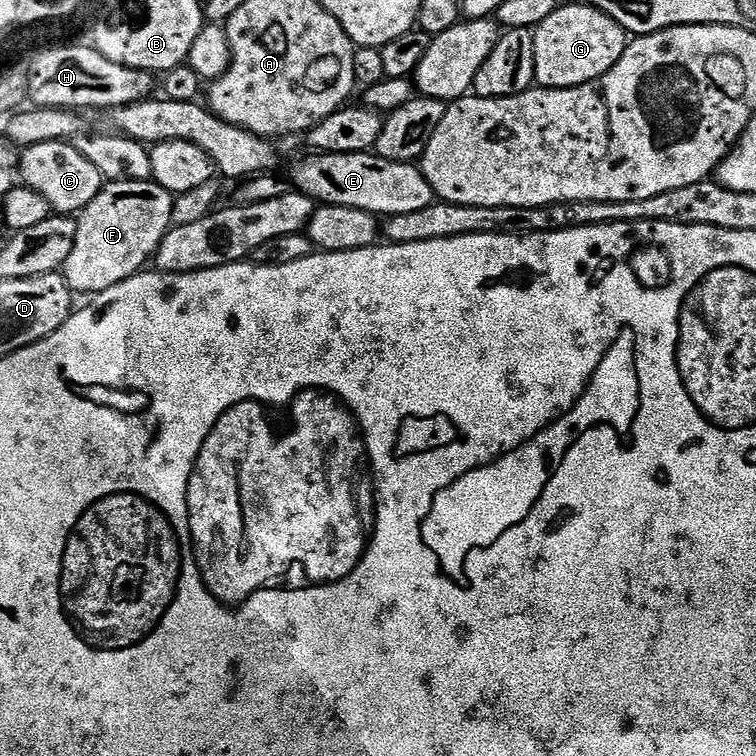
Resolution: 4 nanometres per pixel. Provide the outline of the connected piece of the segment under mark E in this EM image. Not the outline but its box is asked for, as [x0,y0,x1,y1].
[290,152,434,218]

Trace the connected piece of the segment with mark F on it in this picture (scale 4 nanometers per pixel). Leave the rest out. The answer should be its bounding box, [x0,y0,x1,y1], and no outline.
[62,180,174,294]

